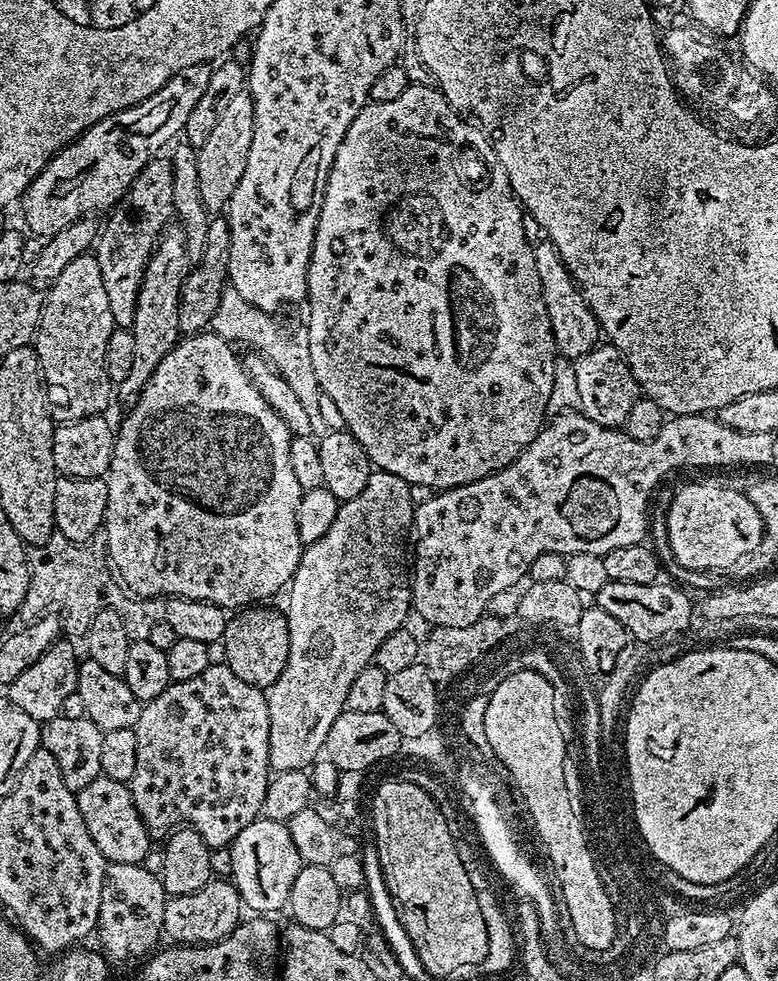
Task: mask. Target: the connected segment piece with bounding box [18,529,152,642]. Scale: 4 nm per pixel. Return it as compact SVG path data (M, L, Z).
M53 529L44 545L33 547L27 553L29 581L26 598L18 613L19 619L24 620L23 623L29 624L62 606L60 621L63 631L69 637L82 638L87 635L87 628L94 614L110 608L122 618L128 640L136 642L151 637L150 620L143 606L145 603L132 587L122 585L117 580L109 566L107 544L102 532L93 535L88 545L79 545L69 542L64 534Z

